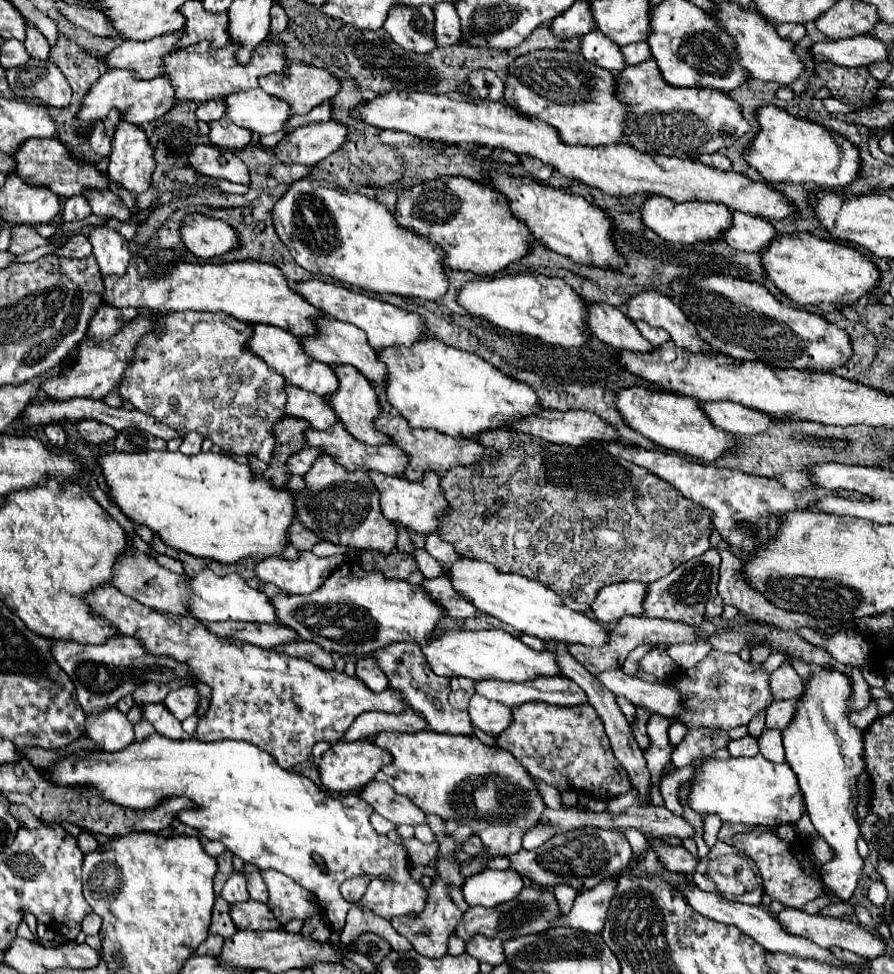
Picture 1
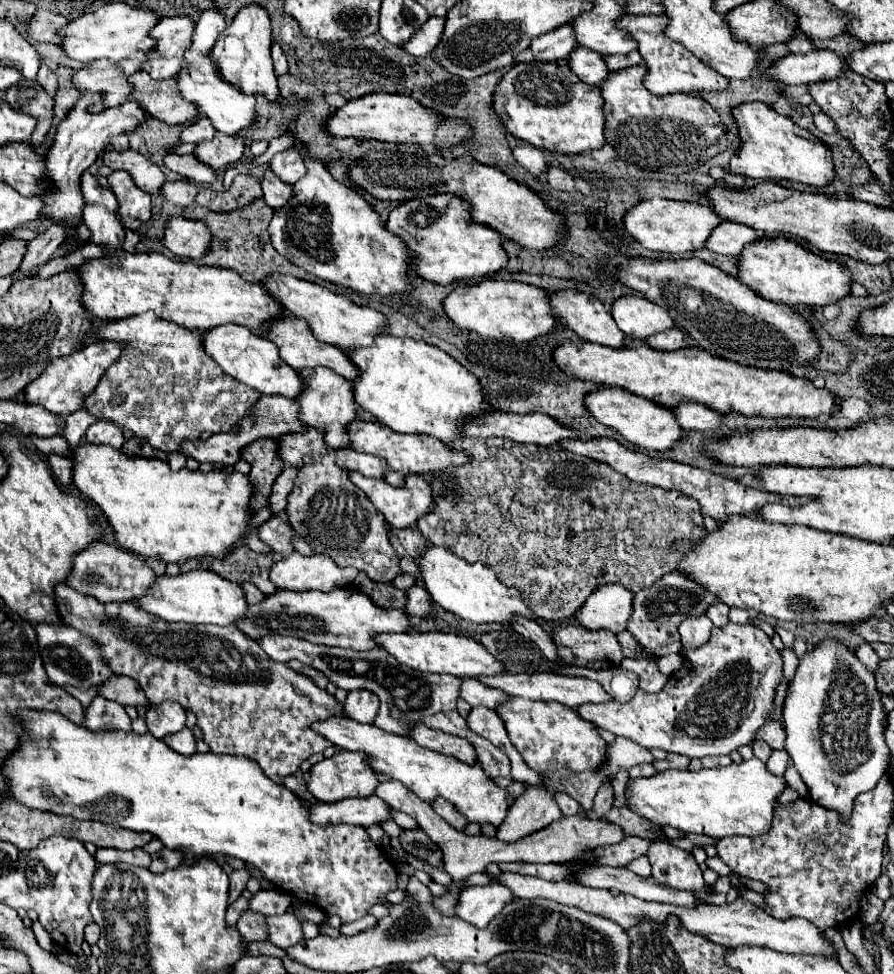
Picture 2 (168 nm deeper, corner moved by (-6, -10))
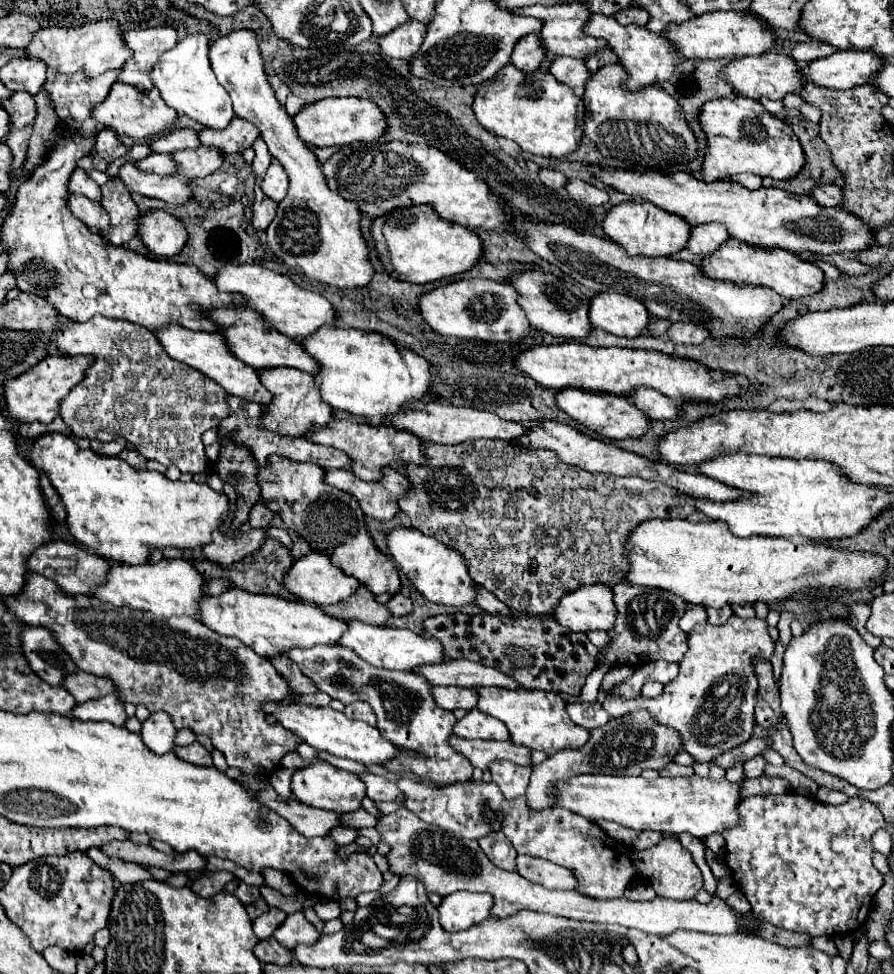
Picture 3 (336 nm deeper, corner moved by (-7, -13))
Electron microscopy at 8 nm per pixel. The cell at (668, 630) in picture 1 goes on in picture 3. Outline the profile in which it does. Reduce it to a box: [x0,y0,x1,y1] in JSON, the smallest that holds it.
[424,614,598,696]

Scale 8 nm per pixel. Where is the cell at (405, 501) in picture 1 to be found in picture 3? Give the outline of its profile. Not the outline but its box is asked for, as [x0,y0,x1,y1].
[326,470,412,520]

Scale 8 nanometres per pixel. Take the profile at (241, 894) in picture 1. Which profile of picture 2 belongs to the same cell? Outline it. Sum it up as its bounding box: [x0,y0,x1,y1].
[237,911,267,941]

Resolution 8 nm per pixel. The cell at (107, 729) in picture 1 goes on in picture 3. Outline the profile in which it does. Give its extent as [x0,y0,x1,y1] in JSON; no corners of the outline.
[72,694,126,726]

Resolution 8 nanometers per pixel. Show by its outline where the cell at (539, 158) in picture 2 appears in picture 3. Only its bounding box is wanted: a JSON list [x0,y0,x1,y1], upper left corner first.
[538,168,566,190]

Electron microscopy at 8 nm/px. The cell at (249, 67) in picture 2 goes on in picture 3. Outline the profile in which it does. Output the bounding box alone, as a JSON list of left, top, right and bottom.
[210,30,374,288]

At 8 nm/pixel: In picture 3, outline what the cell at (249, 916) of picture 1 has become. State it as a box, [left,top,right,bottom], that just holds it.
[274,912,320,950]

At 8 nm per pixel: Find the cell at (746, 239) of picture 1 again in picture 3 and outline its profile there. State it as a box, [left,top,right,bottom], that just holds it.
[688,224,730,256]

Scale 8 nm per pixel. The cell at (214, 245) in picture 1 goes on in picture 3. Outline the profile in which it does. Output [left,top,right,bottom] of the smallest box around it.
[138,210,188,258]

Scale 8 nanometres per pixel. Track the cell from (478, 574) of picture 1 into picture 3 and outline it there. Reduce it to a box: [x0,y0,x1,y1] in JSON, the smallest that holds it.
[388,528,478,608]

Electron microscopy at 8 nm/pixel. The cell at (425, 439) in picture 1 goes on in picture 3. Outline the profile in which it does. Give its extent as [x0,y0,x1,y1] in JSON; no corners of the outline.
[306,420,426,482]

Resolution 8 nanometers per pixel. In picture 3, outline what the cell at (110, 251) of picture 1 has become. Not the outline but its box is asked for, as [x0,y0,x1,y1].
[68,194,110,232]

